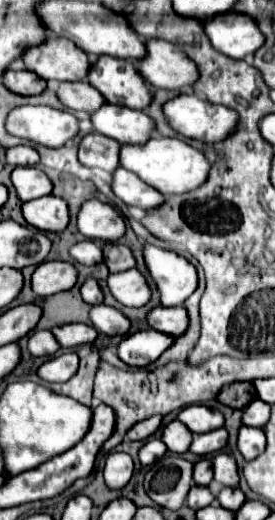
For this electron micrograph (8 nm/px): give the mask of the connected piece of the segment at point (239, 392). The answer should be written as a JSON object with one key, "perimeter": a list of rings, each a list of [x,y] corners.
{"perimeter":[[[233,383],[229,387],[225,387],[221,393],[219,393],[219,401],[223,405],[229,405],[233,409],[243,409],[247,407],[253,399],[257,397],[257,391],[255,391],[255,385],[253,383]]]}

